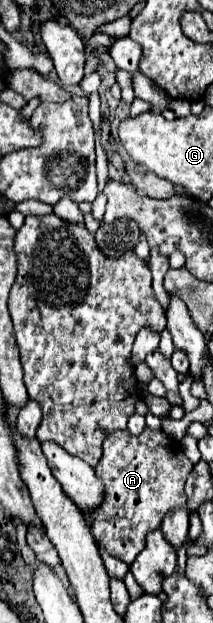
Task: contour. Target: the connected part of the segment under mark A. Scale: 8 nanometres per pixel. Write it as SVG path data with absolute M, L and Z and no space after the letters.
M146 426L140 436L128 430L108 434L104 440L104 456L96 466L96 476L106 486L104 502L96 512L84 516L100 546L118 560L132 564L146 544L146 534L160 526L168 510L186 504L184 482L190 470L192 462L184 456L180 442L162 430L150 430Z

